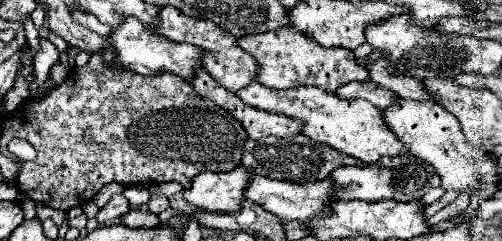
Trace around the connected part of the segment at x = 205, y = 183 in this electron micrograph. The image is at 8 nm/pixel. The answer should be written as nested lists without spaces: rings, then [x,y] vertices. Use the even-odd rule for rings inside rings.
[[[236,167],[228,173],[200,173],[194,177],[190,189],[184,189],[184,197],[202,207],[208,213],[236,213],[244,201],[244,189],[248,187],[254,171]]]

